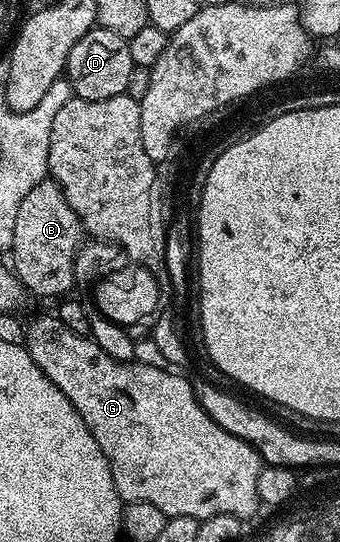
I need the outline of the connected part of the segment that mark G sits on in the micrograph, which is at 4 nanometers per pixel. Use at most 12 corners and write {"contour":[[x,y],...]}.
{"contour":[[58,315],[25,348],[124,502],[247,519],[259,453]]}

